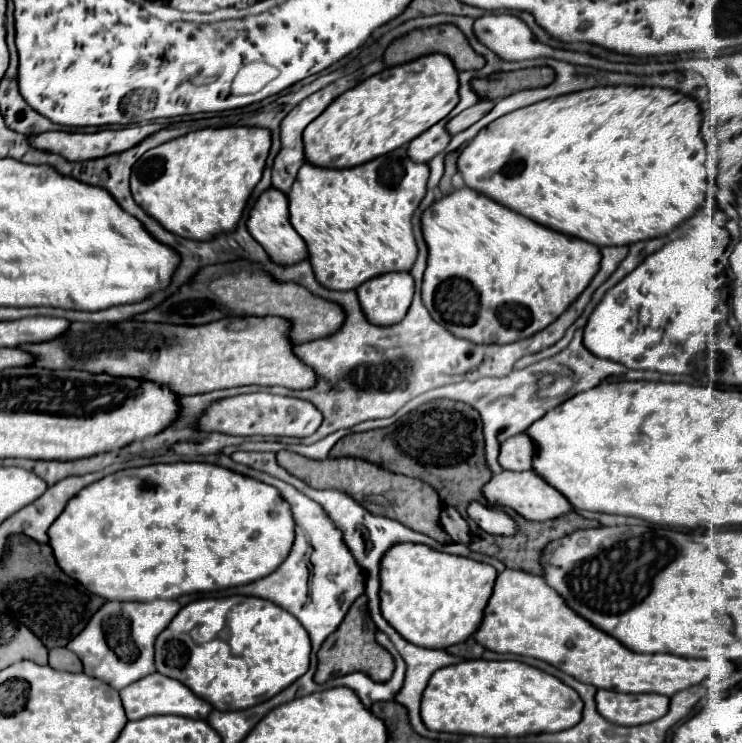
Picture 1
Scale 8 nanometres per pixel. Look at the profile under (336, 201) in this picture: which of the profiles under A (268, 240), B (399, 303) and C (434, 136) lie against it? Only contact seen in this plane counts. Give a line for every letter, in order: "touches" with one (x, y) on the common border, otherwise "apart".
A: touches (295, 229)
B: touches (381, 275)
C: touches (411, 160)

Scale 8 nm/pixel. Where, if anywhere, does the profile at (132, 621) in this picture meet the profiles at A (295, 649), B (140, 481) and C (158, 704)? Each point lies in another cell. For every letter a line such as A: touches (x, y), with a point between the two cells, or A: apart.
A: touches (158, 635)
B: touches (139, 601)
C: touches (137, 680)

